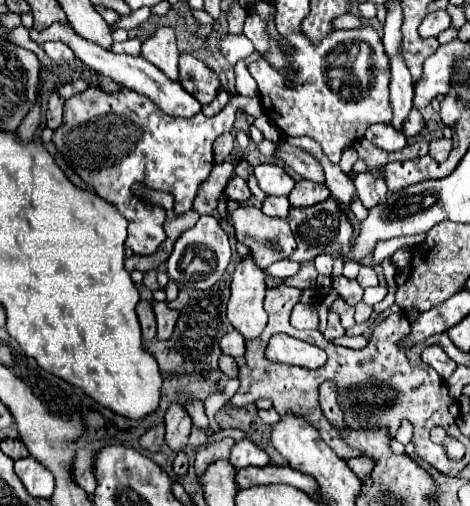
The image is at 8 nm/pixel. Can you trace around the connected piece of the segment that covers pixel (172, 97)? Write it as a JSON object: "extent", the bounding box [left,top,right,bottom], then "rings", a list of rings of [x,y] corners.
{"extent":[29,22,202,118],"rings":[[[64,22],[64,24],[52,24],[52,28],[48,28],[48,30],[44,30],[44,32],[34,32],[32,28],[29,29],[29,34],[30,38],[36,40],[38,44],[42,44],[42,42],[46,42],[46,40],[60,40],[60,42],[68,44],[70,50],[76,54],[76,58],[78,58],[80,62],[84,62],[84,64],[90,66],[92,70],[96,70],[96,72],[100,72],[100,74],[104,74],[104,76],[108,76],[108,78],[124,84],[124,86],[130,88],[130,90],[148,96],[152,102],[156,102],[156,104],[158,104],[164,112],[168,112],[170,116],[190,118],[190,116],[196,116],[196,114],[202,110],[202,106],[200,106],[200,102],[198,102],[196,98],[192,98],[178,82],[172,82],[170,78],[166,78],[154,64],[146,62],[146,60],[140,58],[140,56],[114,54],[114,52],[108,52],[108,50],[104,50],[104,48],[100,48],[100,46],[94,46],[92,42],[84,40],[82,36],[78,36],[68,22]]]}

